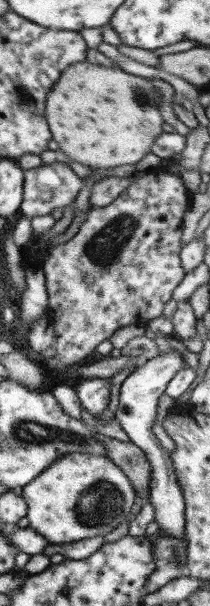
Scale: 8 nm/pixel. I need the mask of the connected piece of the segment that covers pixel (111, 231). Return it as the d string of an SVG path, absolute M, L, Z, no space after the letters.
M163 172L154 175L143 175L137 181L134 181L129 187L126 187L121 195L118 195L109 205L103 207L89 207L85 221L78 227L77 233L68 239L65 243L55 244L49 249L48 256L40 264L41 271L44 273L44 286L48 296L48 307L51 309L51 327L55 332L55 341L52 349L55 350L57 366L67 368L69 366L79 365L87 359L91 359L91 353L95 352L95 347L102 341L105 341L113 332L121 327L142 326L152 318L160 317L164 304L170 299L171 292L184 280L185 273L180 264L179 252L181 249L181 229L183 229L183 215L189 208L190 194L187 191L182 177L179 173L169 174Z

